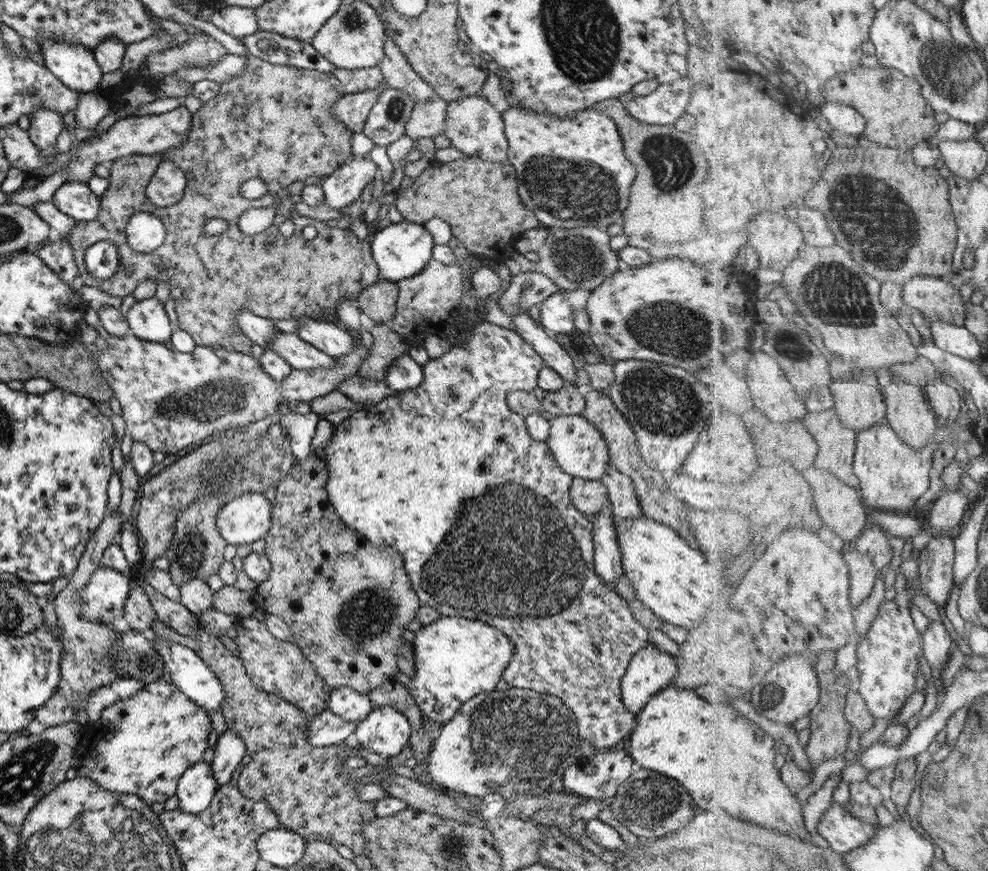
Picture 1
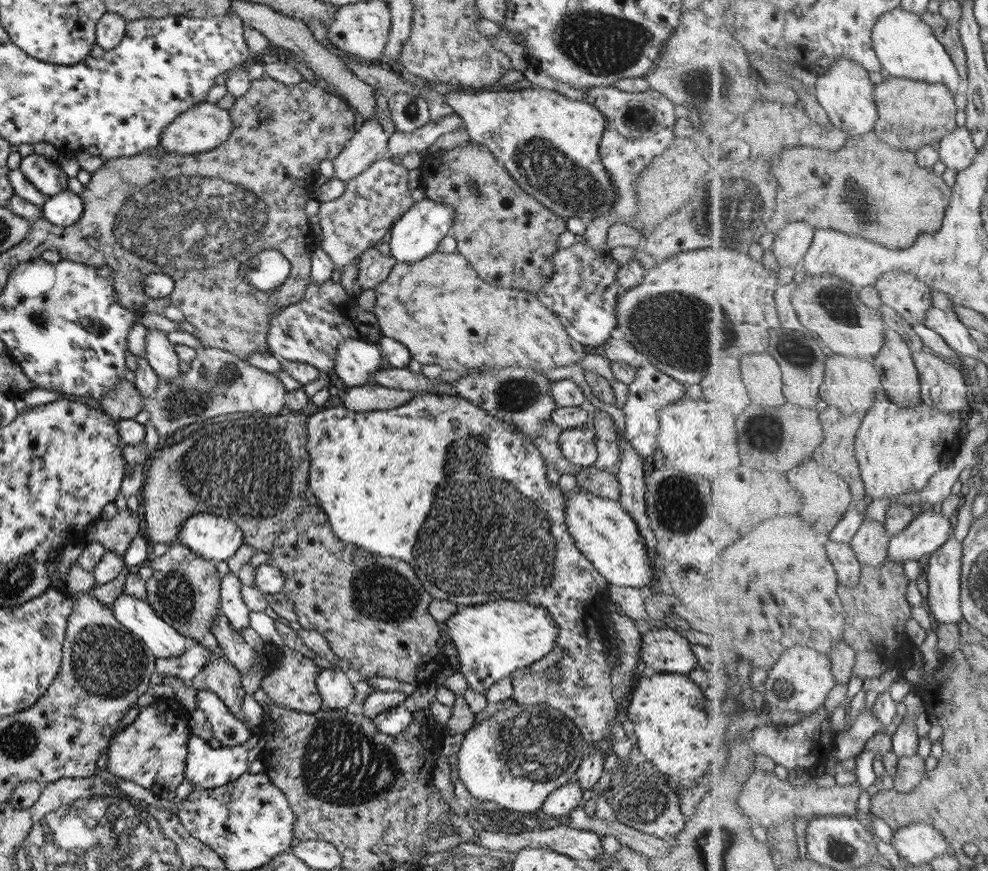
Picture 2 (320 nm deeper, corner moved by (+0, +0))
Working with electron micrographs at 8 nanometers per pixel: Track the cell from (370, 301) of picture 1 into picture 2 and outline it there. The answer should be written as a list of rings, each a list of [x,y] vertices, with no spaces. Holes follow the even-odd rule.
[[[369,247],[360,252],[355,258],[355,268],[357,268],[356,281],[361,290],[371,288],[379,284],[396,263],[391,256],[382,256],[375,247]]]

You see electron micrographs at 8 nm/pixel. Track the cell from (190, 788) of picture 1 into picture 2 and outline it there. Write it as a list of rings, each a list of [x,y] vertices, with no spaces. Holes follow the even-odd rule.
[[[189,733],[186,742],[186,767],[184,776],[193,784],[195,789],[214,789],[223,786],[227,782],[235,780],[239,775],[246,772],[250,762],[259,757],[265,747],[264,738],[259,735],[250,735],[241,744],[226,747],[223,749],[213,749],[209,747],[207,741],[199,736]]]

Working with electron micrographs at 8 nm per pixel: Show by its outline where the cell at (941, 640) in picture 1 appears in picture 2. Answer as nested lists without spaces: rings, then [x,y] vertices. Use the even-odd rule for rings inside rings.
[[[953,537],[929,559],[928,608],[936,623],[965,622],[961,606],[964,543]]]

